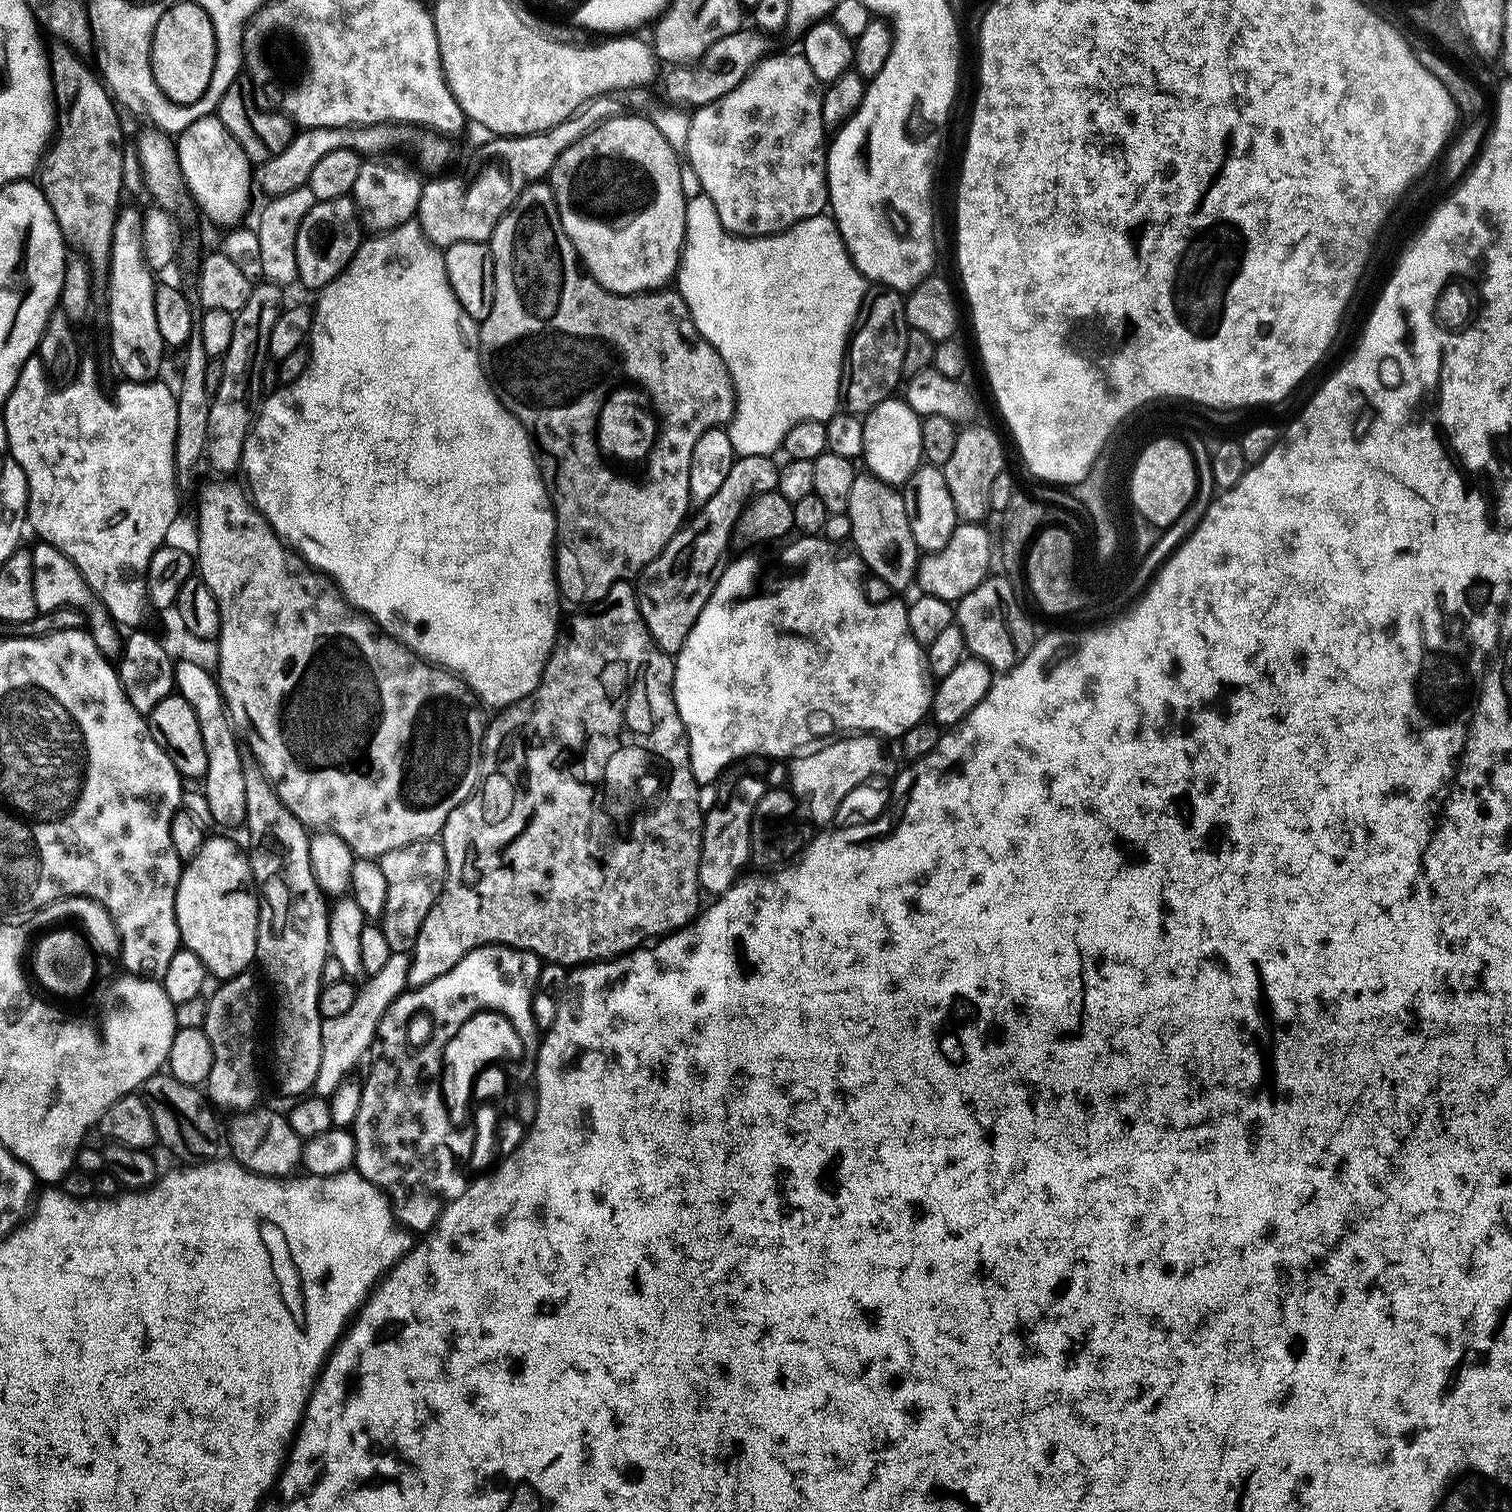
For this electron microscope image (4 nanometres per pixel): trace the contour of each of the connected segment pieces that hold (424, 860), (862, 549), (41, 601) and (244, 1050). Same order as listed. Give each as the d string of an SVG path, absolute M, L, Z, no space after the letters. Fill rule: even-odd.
M433 838L395 848L379 857L378 865L386 878L385 908L378 927L386 934L386 943L390 945L392 953L411 953L422 930L422 922L426 922L430 906L434 906L441 888L444 887L446 858L443 843Z
M858 474L850 489L847 515L852 527L851 543L856 543L863 567L868 568L888 588L913 587L918 563L918 549L910 530L908 505L893 485L871 474Z
M36 542L30 548L32 553L32 569L34 570L34 602L40 612L56 612L63 606L64 600L72 608L81 608L88 614L92 641L100 647L100 653L109 658L120 655L122 632L108 609L97 600L92 587L85 582L82 574L74 566L74 562L64 552L43 542Z
M245 970L239 972L236 976L231 976L230 979L223 981L219 986L220 989L217 990L213 996L209 995L207 997L208 1009L206 1010L206 1018L204 1019L204 1033L206 1038L210 1040L210 1050L214 1054L214 1062L210 1066L210 1074L206 1081L206 1095L213 1105L217 1109L225 1108L228 1111L228 1114L247 1114L257 1107L256 1104L260 1100L260 1064L256 1061L256 1055L260 1052L260 1023L264 1020L264 992L260 989L260 984L251 976L251 971Z

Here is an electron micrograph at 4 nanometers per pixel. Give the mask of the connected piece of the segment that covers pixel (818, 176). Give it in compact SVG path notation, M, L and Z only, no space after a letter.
M769 54L763 60L759 60L751 70L722 98L710 102L706 106L695 109L691 113L692 121L688 124L688 160L692 163L692 172L696 175L696 180L700 183L699 191L714 202L714 210L722 222L722 226L727 232L734 236L751 238L754 236L774 236L777 232L785 232L787 228L792 228L798 222L806 218L814 218L821 215L829 207L828 203L828 150L826 147L826 136L824 132L826 125L822 122L822 98L824 88L822 81L810 70L810 62L802 54L796 56L775 56Z

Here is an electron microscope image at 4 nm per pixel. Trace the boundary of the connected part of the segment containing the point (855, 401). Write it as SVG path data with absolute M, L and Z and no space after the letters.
M885 284L869 287L864 294L864 304L860 308L858 323L850 337L846 349L846 408L852 414L866 414L874 410L883 400L889 399L896 387L901 387L905 375L904 359L906 358L906 338L909 322L904 316L905 297L896 288L888 288Z

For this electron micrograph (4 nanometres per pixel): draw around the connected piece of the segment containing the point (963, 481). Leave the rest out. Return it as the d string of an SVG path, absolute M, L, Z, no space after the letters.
M984 424L960 428L954 454L950 454L950 462L942 465L942 471L946 478L946 490L950 490L950 498L954 498L954 510L961 521L980 522L985 519L984 515L992 512L991 491L994 478L1005 468L1004 444L994 429L987 428Z

